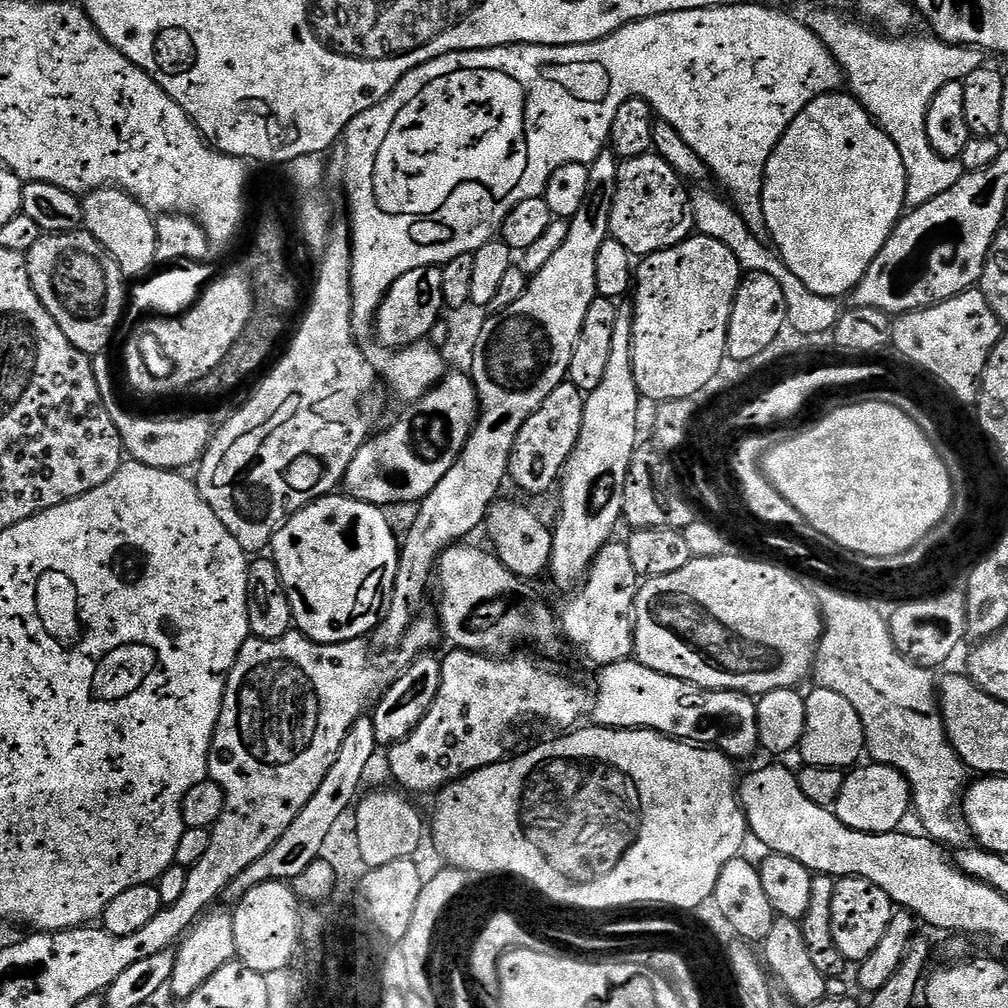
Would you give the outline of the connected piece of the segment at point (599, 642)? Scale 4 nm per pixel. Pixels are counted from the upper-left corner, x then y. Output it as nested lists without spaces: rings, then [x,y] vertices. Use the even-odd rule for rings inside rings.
[[[609,542],[602,546],[598,558],[590,566],[588,575],[571,593],[572,596],[558,612],[558,623],[569,645],[572,644],[596,666],[629,659],[634,652],[634,606],[638,577],[630,559],[627,543]]]

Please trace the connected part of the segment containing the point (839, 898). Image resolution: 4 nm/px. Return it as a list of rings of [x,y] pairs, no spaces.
[[[846,876],[836,880],[834,886],[834,902],[830,902],[830,926],[834,930],[834,946],[842,950],[844,959],[849,962],[864,960],[882,942],[882,934],[886,934],[886,926],[890,926],[890,918],[894,905],[890,894],[882,890],[882,886],[874,886],[861,876]]]

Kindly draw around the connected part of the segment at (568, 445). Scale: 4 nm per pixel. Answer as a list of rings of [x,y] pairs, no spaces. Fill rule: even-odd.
[[[567,382],[559,384],[550,390],[550,398],[546,398],[530,418],[526,418],[510,454],[508,475],[511,483],[516,483],[524,492],[548,492],[551,488],[553,491],[580,440],[584,397],[585,393],[580,392],[578,386]]]

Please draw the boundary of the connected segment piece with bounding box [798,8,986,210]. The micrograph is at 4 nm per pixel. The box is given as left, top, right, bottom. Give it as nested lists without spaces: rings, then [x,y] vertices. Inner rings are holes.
[[[808,8],[799,13],[798,18],[836,59],[844,74],[847,91],[870,113],[890,142],[898,146],[902,166],[906,166],[904,207],[908,210],[921,208],[926,206],[926,202],[934,202],[938,194],[946,194],[946,190],[950,190],[950,186],[954,186],[954,182],[961,180],[965,174],[959,159],[942,158],[938,150],[930,146],[930,134],[926,134],[926,114],[930,110],[930,102],[934,102],[934,94],[938,94],[942,86],[962,82],[974,74],[974,70],[985,67],[986,53],[982,48],[945,44],[935,38],[893,38],[873,30],[853,16],[830,8]]]

